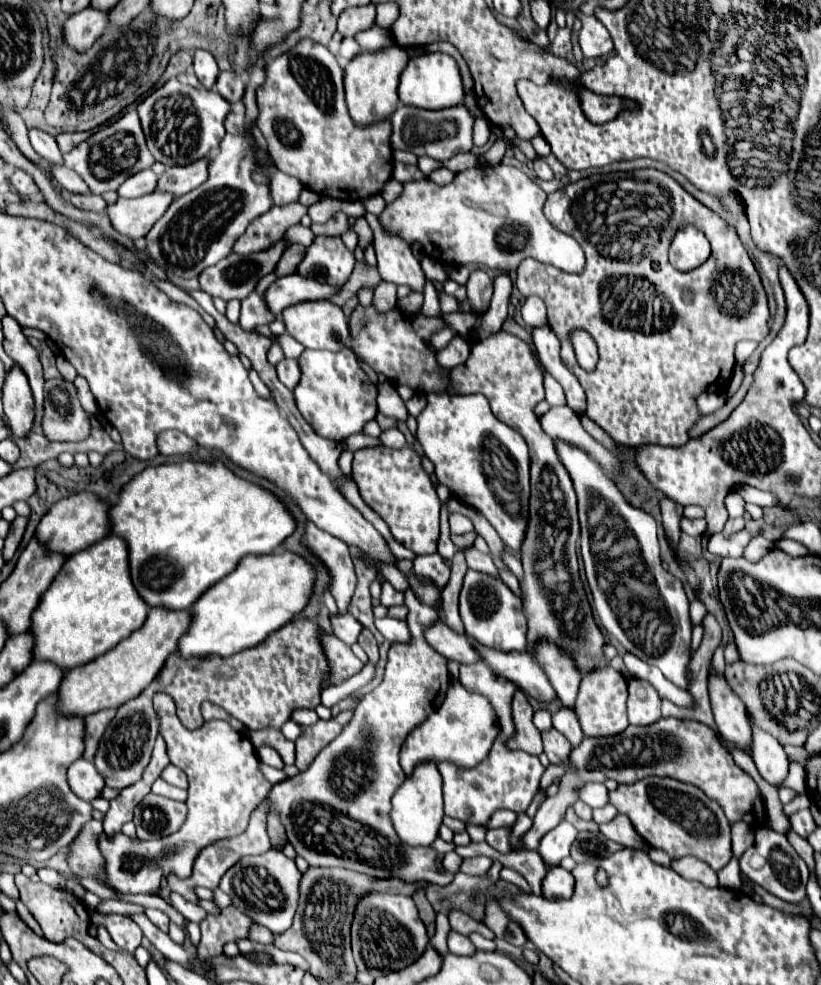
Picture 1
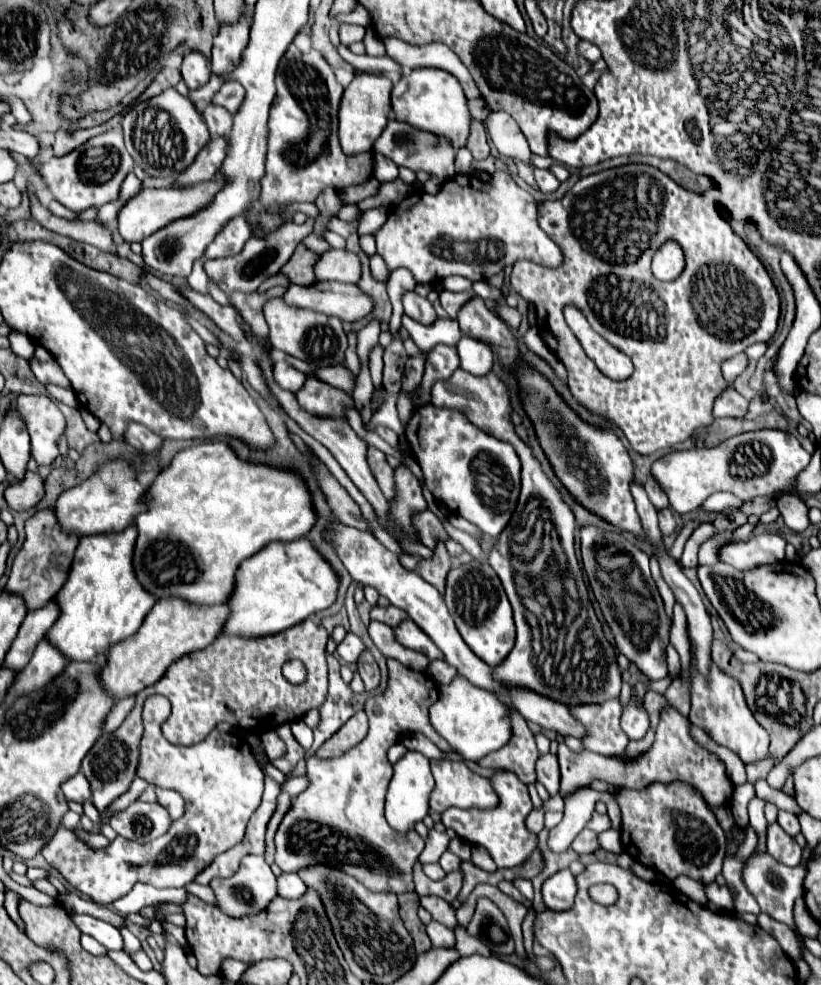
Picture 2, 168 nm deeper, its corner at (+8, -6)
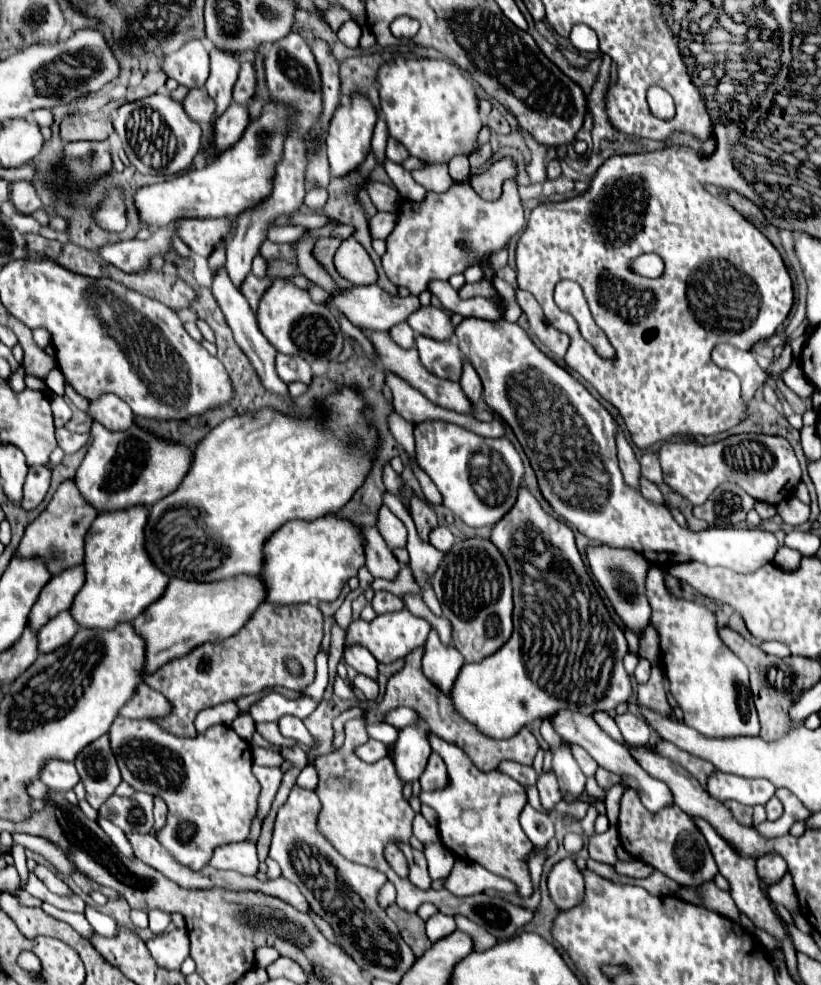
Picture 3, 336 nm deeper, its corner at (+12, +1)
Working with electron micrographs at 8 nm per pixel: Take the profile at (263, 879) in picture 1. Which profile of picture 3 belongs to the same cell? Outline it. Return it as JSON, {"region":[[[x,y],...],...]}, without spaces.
{"region":[[[225,844],[219,846],[209,862],[209,866],[219,870],[237,870],[247,876],[255,876],[259,872],[257,848],[255,844]]]}

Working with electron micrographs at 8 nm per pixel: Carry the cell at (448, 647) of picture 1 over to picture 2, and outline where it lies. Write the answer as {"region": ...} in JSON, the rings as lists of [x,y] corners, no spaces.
{"region":[[[405,619],[405,621],[401,621],[397,627],[393,627],[393,633],[395,633],[397,643],[401,643],[403,647],[413,649],[413,651],[419,651],[419,653],[427,655],[431,661],[437,659],[437,657],[443,659],[441,649],[435,647],[433,641],[431,641],[411,619]]]}

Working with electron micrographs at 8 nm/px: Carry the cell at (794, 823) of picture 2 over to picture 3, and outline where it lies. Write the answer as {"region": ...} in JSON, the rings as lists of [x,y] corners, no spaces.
{"region":[[[773,796],[773,798],[765,804],[765,808],[767,808],[767,820],[777,820],[777,818],[783,814],[783,804],[779,802],[777,796]]]}

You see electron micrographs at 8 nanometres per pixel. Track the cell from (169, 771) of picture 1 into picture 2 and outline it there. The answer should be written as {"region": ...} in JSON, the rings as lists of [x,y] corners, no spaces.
{"region":[[[155,789],[157,803],[169,811],[169,817],[175,821],[183,815],[183,799],[175,791],[165,791],[165,789]]]}

